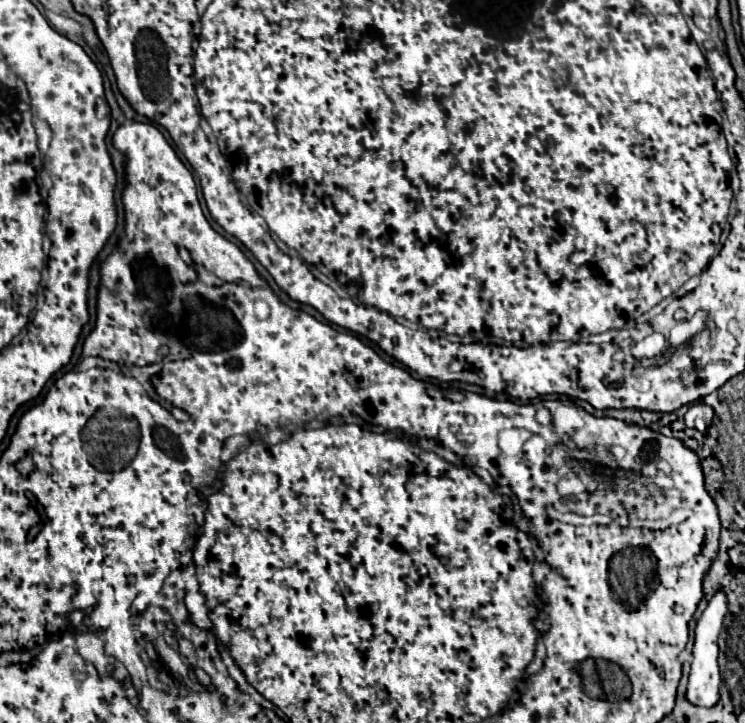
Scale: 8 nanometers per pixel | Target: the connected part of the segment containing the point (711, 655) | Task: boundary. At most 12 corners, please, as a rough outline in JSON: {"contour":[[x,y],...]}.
{"contour":[[718,591],[696,625],[688,701],[720,699],[718,633],[726,597]]}

